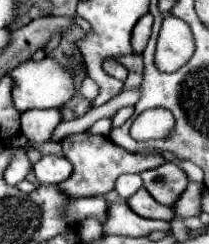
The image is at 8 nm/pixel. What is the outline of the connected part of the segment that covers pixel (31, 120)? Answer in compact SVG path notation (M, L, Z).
M56 108L50 110L28 110L22 114L22 134L30 144L44 144L52 140L54 128L62 122L62 112Z

